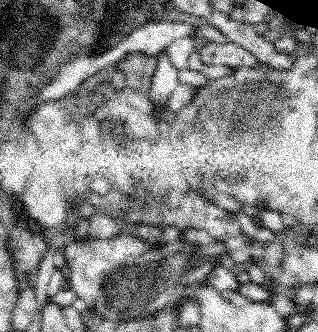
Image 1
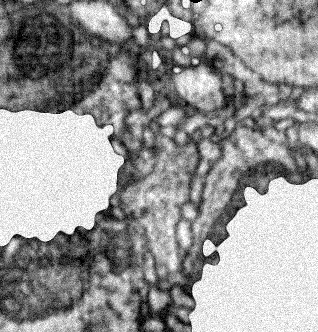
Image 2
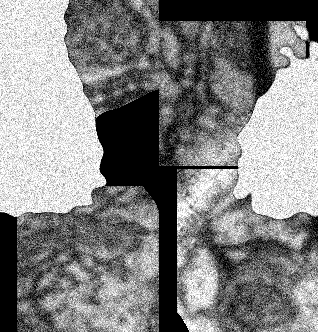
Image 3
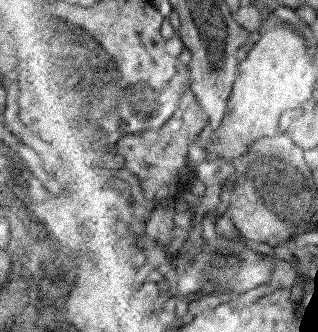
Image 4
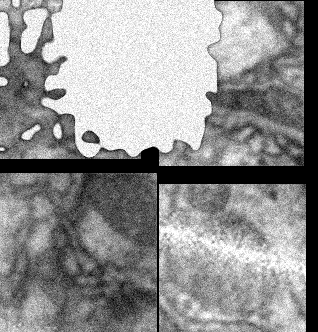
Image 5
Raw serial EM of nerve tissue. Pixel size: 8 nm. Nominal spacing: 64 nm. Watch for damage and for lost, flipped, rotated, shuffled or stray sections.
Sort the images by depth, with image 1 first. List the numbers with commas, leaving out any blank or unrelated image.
1, 2, 3, 5, 4

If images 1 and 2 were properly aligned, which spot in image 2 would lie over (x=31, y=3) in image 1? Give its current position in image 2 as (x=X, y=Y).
(x=10, y=38)

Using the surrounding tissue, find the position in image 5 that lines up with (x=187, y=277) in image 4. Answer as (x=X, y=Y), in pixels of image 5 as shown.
(x=39, y=304)

